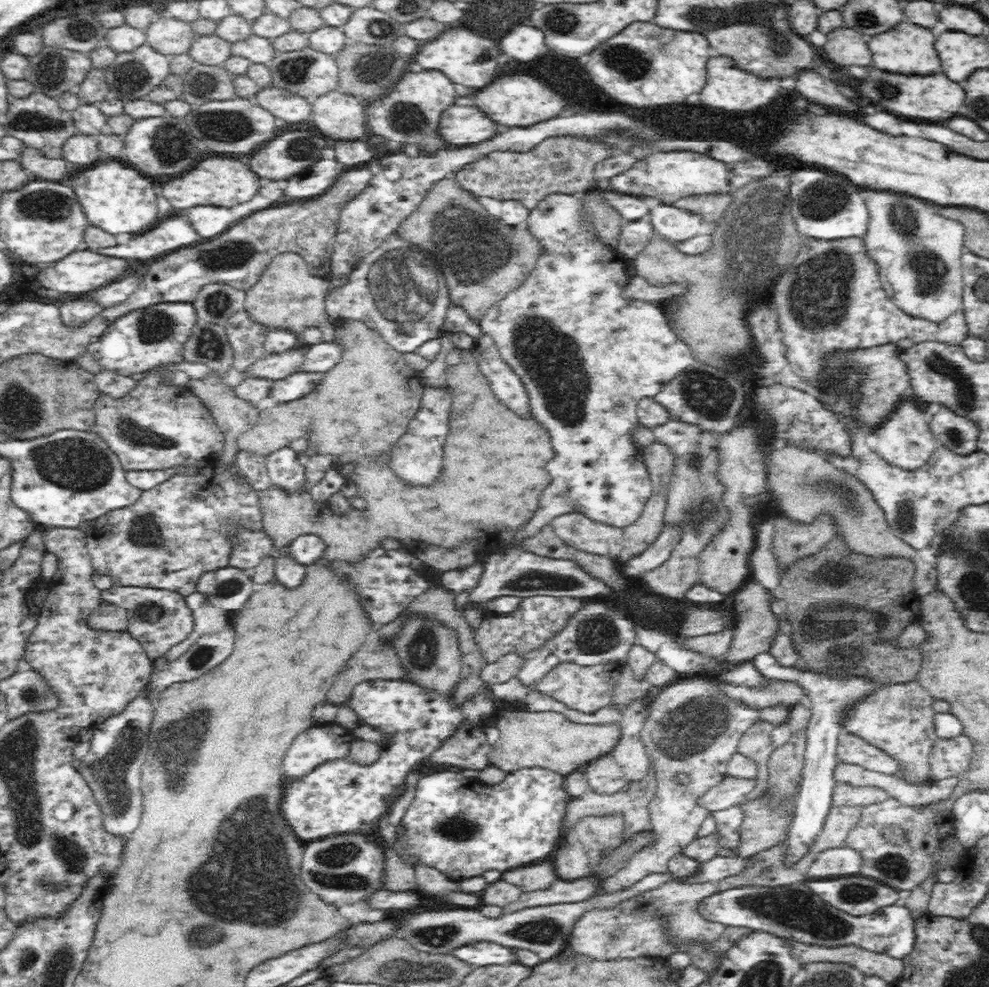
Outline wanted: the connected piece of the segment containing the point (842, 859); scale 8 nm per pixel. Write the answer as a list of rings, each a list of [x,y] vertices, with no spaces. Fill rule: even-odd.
[[[838,847],[821,852],[809,866],[812,878],[832,878],[832,876],[856,876],[864,868],[864,859],[853,848]]]

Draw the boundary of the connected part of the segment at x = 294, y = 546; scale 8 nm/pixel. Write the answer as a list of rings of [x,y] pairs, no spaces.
[[[305,534],[295,538],[284,549],[276,549],[270,552],[270,556],[274,560],[282,557],[290,557],[296,563],[309,567],[316,564],[320,559],[326,560],[327,541],[322,535]]]

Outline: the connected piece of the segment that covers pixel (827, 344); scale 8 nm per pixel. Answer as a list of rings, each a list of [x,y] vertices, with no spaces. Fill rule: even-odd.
[[[804,236],[800,254],[797,254],[792,266],[788,266],[788,270],[774,284],[774,302],[780,316],[783,343],[786,344],[785,355],[793,371],[810,384],[816,382],[818,378],[820,358],[824,352],[850,350],[850,348],[867,349],[895,344],[898,340],[904,339],[912,341],[914,345],[936,342],[961,347],[968,337],[972,337],[962,307],[940,322],[925,321],[893,308],[880,282],[876,264],[868,260],[863,237],[826,241]]]

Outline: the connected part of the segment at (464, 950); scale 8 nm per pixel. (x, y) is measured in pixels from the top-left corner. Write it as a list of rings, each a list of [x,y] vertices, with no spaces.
[[[475,940],[454,948],[450,954],[474,967],[490,964],[504,964],[517,962],[517,958],[511,954],[511,950],[490,942],[490,940]]]

